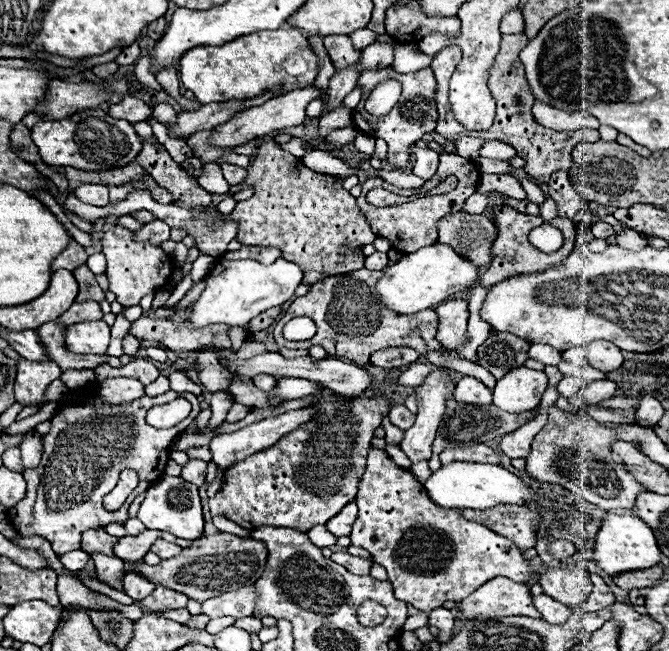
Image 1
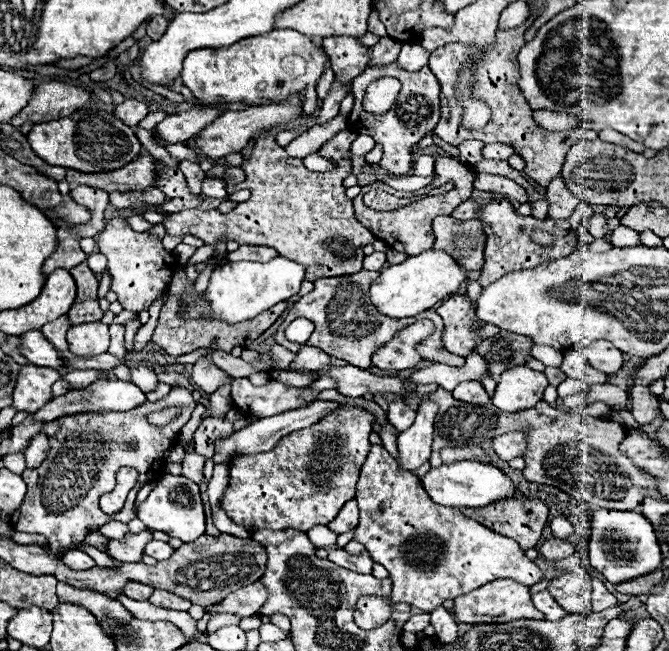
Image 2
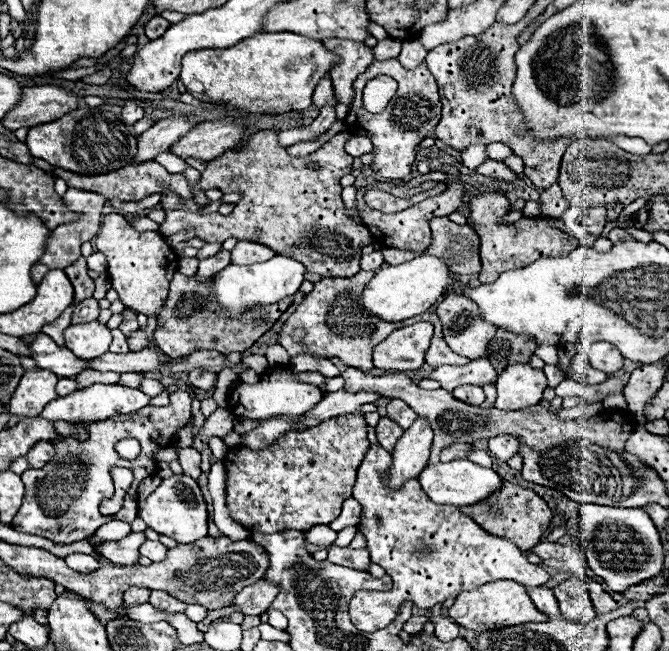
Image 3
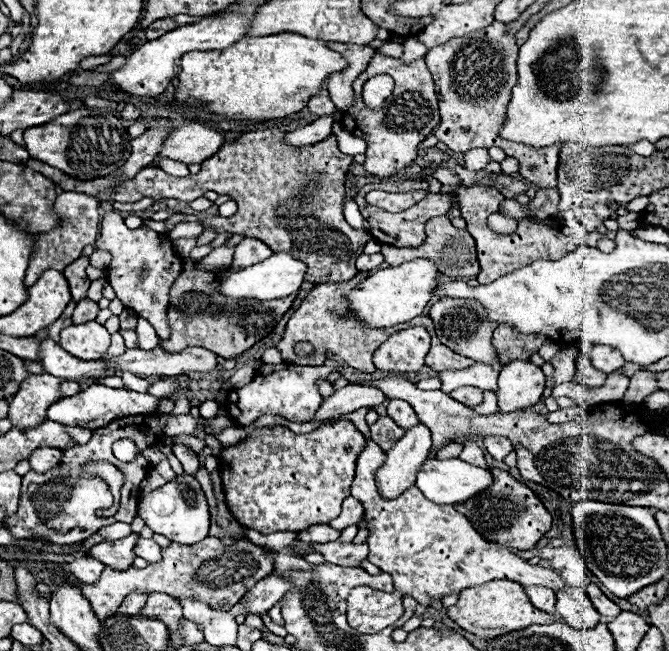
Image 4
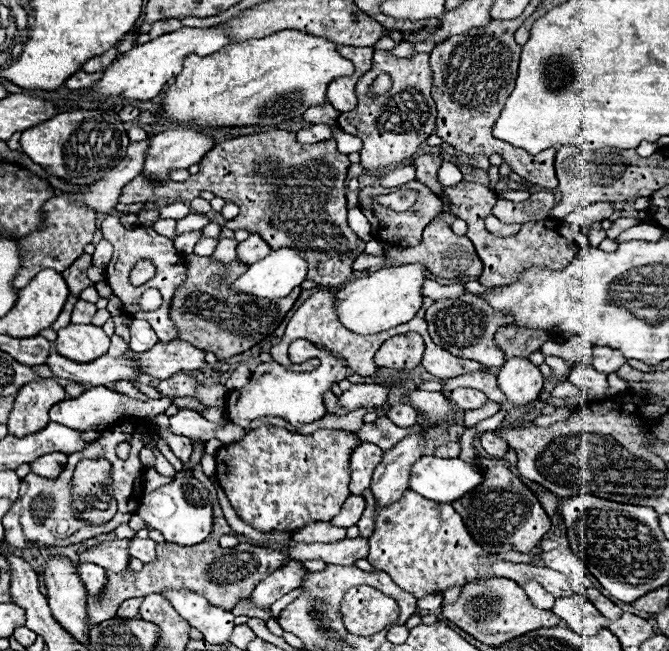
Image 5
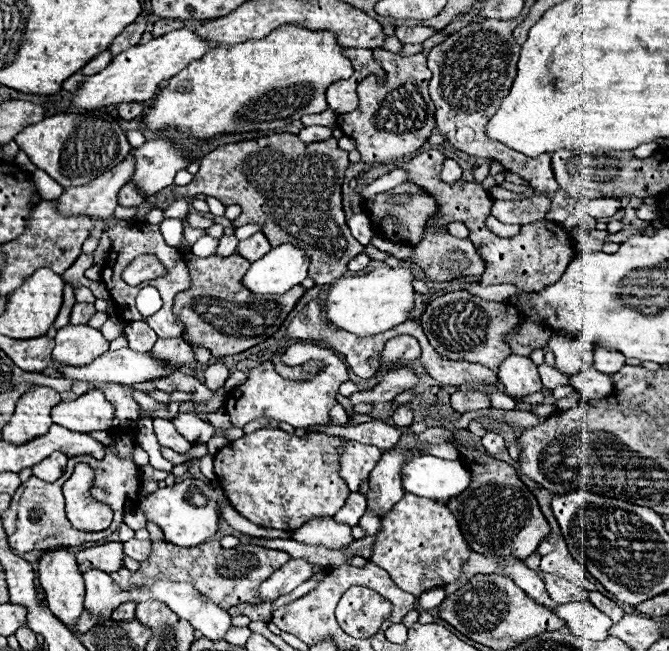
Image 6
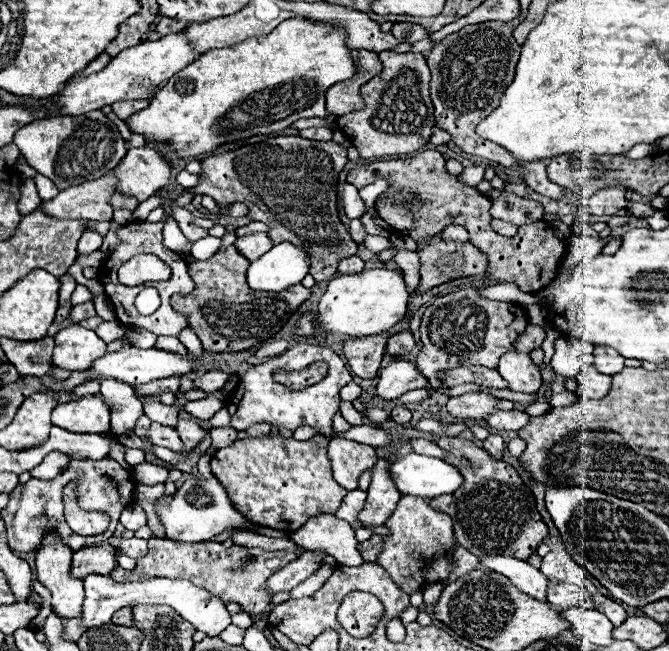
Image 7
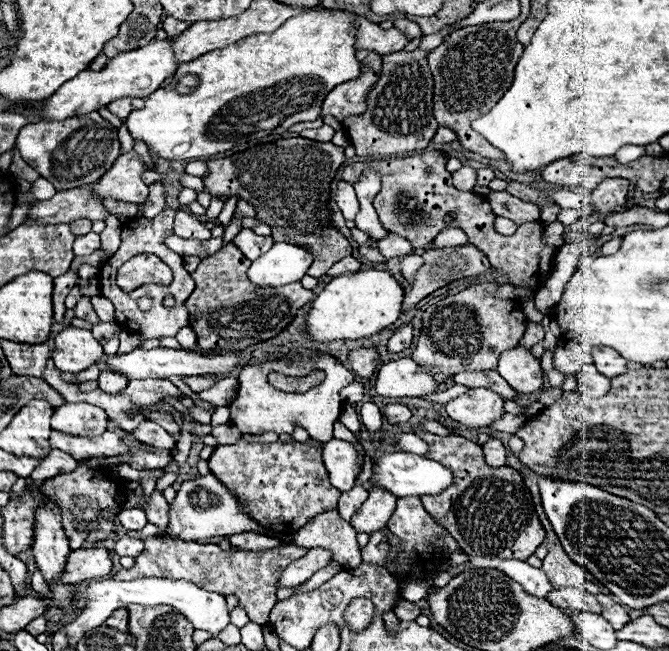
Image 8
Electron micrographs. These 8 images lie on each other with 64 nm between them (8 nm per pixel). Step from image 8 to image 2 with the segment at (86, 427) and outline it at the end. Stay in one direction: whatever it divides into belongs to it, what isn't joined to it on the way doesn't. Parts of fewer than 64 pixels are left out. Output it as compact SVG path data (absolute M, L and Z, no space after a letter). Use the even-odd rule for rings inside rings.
M98 380L94 384L90 384L88 388L82 390L70 390L64 396L56 396L52 398L44 408L40 408L34 416L34 420L58 420L62 416L74 416L74 414L86 414L86 412L128 412L132 408L138 408L144 400L142 390L132 384L132 382L122 382L122 380Z

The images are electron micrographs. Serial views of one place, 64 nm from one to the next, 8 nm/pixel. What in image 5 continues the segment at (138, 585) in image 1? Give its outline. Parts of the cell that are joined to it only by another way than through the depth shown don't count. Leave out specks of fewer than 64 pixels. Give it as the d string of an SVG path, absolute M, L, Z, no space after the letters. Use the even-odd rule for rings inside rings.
M128 598L128 600L124 600L124 602L120 604L116 616L118 616L118 618L134 618L134 616L138 614L140 604L142 604L142 598Z

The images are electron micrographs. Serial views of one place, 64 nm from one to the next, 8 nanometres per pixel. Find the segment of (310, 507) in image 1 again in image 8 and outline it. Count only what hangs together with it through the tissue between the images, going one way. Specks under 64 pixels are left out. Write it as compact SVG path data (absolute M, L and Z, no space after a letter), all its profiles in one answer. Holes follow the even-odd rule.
M238 440L230 446L216 446L208 458L210 472L222 480L242 502L244 510L264 528L294 534L316 514L336 508L340 492L328 484L328 472L322 462L322 442L304 444L260 444Z

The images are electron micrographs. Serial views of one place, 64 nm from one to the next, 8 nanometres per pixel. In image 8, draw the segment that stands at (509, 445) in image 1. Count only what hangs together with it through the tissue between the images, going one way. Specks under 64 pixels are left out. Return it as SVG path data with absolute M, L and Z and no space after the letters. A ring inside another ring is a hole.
M490 438L490 440L482 446L482 450L484 450L484 458L486 458L486 464L488 464L488 466L500 468L500 466L506 464L506 448L502 446L500 440Z

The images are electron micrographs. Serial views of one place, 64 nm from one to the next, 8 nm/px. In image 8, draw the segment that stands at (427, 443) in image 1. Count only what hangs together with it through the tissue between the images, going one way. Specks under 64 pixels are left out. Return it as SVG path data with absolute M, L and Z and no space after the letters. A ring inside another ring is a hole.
M368 488L368 490L370 490L368 500L354 512L350 524L356 532L372 534L374 530L386 528L386 520L394 512L396 496L390 496L390 492L382 492L382 488Z

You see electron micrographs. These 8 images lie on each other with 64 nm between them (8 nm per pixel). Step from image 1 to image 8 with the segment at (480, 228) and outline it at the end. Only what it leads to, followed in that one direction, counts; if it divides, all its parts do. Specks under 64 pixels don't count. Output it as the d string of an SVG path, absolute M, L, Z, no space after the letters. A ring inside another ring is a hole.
M472 244L466 246L456 246L456 248L434 248L434 250L426 250L424 252L424 266L414 274L414 280L402 280L402 288L404 288L404 300L402 300L402 312L410 310L412 306L416 306L422 298L426 298L428 294L432 294L434 290L460 280L460 278L468 278L468 276L478 276L484 274L486 268L490 268L490 264L486 264L486 256Z

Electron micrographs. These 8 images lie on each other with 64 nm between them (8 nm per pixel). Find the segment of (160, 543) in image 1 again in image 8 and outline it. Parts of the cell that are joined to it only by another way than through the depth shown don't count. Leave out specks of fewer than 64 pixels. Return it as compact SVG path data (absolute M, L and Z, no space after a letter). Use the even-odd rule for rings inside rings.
M122 536L114 544L114 552L118 556L138 556L138 552L142 552L142 546L144 546L142 540L130 538L130 536Z

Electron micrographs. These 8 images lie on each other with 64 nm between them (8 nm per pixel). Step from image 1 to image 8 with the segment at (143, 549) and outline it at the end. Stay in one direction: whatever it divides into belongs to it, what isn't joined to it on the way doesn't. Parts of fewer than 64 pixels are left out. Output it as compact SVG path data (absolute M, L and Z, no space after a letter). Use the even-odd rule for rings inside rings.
M80 548L68 554L68 562L58 580L64 584L80 584L108 576L112 560L106 548Z

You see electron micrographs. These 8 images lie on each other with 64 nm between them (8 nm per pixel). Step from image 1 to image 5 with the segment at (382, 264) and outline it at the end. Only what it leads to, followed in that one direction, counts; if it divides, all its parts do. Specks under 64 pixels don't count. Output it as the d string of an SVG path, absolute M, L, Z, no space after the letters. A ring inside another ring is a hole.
M360 254L360 256L354 260L352 268L354 268L354 270L368 270L368 268L372 268L372 266L380 264L380 262L384 262L384 256L370 256L370 254Z

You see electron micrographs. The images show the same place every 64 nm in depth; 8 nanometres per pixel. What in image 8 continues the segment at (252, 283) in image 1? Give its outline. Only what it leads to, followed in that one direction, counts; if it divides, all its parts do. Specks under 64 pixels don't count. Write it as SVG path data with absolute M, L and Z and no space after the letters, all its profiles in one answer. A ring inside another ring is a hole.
M276 242L266 254L252 262L248 278L256 286L286 286L300 282L312 264L312 254L288 242Z

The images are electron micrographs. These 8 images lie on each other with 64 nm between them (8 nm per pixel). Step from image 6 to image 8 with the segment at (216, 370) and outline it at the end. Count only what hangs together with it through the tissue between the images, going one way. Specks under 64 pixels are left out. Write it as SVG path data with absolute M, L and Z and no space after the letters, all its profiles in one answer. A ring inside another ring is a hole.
M190 376L183 377L183 380L195 393L209 390L216 384L216 380L212 376Z

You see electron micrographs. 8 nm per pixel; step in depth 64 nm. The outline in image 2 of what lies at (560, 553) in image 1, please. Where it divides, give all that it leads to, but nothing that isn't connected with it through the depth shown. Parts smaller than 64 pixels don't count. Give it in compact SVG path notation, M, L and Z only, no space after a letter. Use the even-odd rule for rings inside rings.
M550 538L540 546L540 556L546 560L562 560L562 558L568 558L572 554L574 554L574 546L564 542L564 540Z

